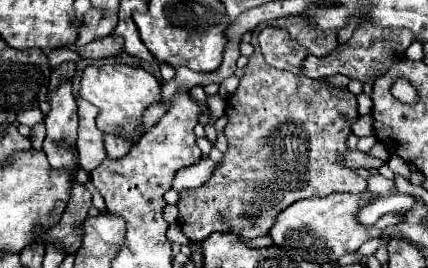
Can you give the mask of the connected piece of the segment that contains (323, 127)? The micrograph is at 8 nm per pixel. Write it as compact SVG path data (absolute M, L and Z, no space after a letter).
M259 25L253 31L251 45L255 47L255 51L245 65L245 75L241 77L235 95L227 101L227 153L217 163L209 181L205 181L197 189L185 189L179 193L177 223L187 235L187 239L195 243L201 243L213 231L231 231L239 237L253 239L269 233L271 223L275 223L275 217L303 197L325 197L331 193L363 193L367 189L367 181L363 177L359 177L353 169L339 165L339 155L347 149L345 141L351 133L351 121L357 119L355 95L347 89L329 87L329 83L323 79L291 75L289 71L279 71L275 67L265 65L257 43L257 35L263 27L265 25Z

